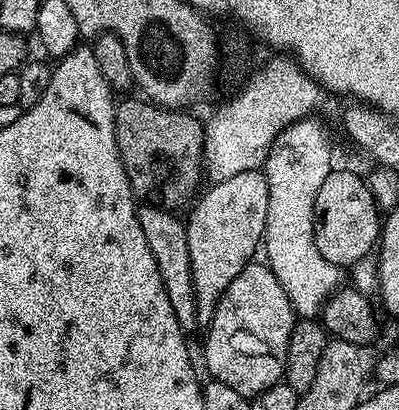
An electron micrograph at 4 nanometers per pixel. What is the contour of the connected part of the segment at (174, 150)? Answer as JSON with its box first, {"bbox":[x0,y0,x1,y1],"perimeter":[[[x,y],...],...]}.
{"bbox":[113,96,205,208],"perimeter":[[[133,96],[122,97],[125,99],[116,103],[113,112],[115,140],[129,187],[142,203],[150,206],[177,208],[173,206],[188,203],[203,181],[205,127],[202,119],[185,114],[189,112],[158,106],[141,96],[129,97]]]}

